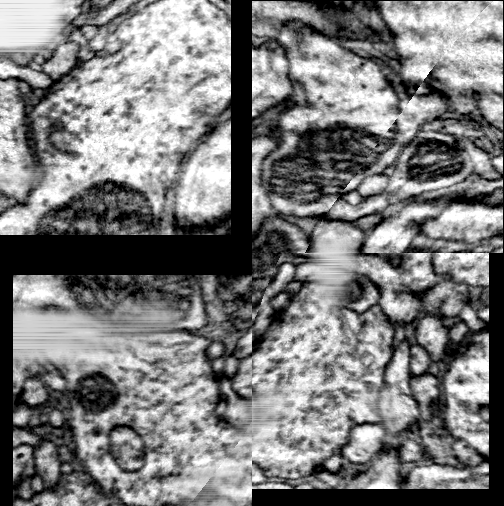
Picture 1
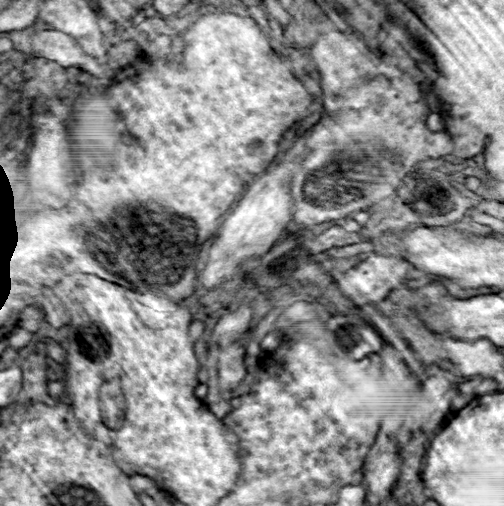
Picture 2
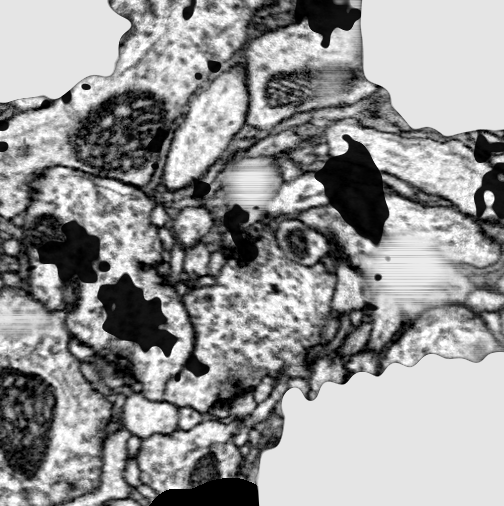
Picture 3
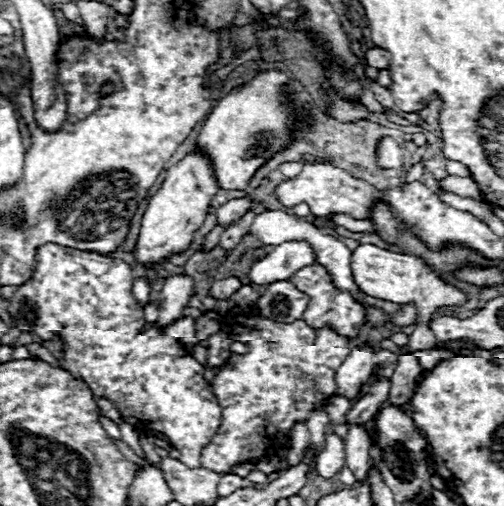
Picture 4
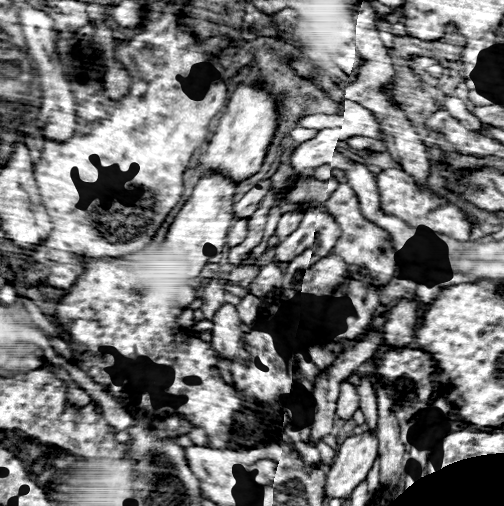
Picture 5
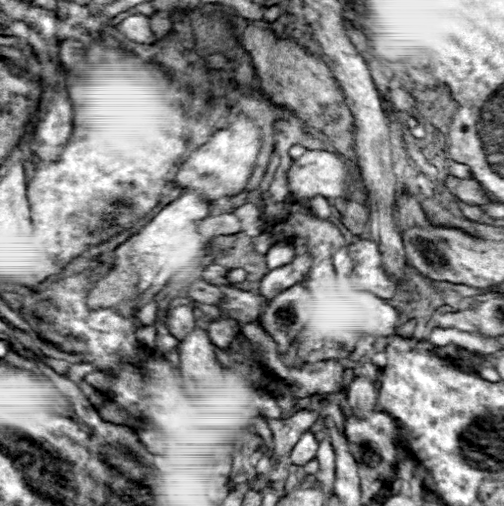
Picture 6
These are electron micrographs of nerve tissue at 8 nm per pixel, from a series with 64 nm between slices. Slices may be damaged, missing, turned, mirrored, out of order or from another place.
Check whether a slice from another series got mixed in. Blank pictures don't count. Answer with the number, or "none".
none

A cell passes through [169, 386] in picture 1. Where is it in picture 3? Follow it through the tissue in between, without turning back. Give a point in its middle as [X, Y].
[94, 229]

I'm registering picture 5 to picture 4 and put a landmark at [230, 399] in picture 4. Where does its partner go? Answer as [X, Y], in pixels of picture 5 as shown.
[241, 379]

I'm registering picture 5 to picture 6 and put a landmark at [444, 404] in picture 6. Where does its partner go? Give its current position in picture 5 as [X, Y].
[490, 333]

